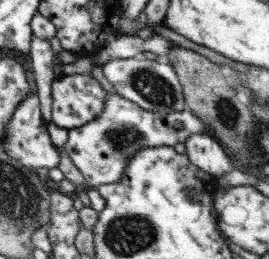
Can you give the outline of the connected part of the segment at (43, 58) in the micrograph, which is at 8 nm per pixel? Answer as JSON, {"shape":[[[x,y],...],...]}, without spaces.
{"shape":[[[32,37],[30,40],[29,60],[31,61],[31,72],[33,72],[34,87],[38,96],[38,105],[41,118],[45,123],[50,122],[50,90],[51,81],[57,76],[51,69],[54,57],[62,64],[74,62],[74,55],[68,50],[61,49],[55,54],[47,39]]]}

